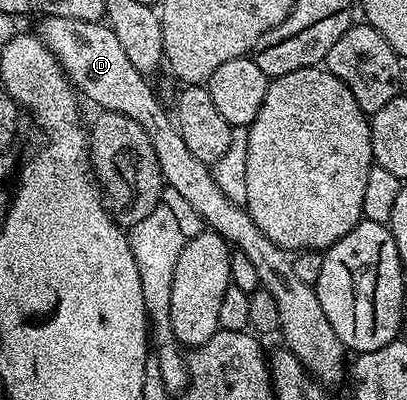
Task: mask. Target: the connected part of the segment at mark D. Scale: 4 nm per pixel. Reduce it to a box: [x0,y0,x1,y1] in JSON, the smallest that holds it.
[36,16,348,384]

